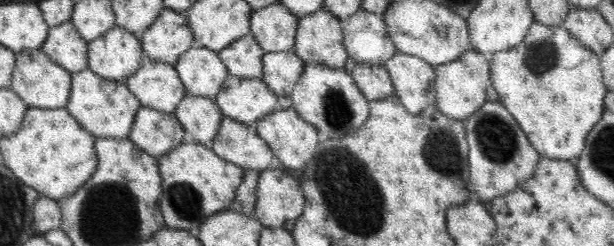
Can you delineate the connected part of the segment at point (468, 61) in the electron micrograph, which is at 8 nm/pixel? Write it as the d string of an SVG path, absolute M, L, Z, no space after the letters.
M475 50L463 53L459 60L437 65L435 71L436 108L448 118L464 121L472 117L486 101L486 88L491 84L489 57Z

